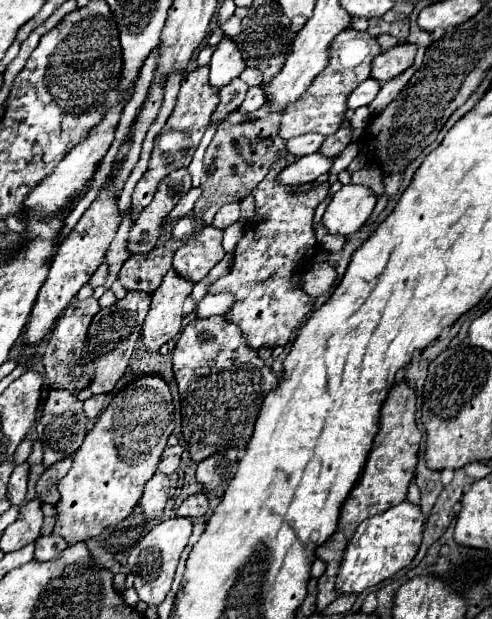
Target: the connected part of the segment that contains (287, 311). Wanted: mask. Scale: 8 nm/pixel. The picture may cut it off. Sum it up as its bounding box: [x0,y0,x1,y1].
[209,154,331,350]

